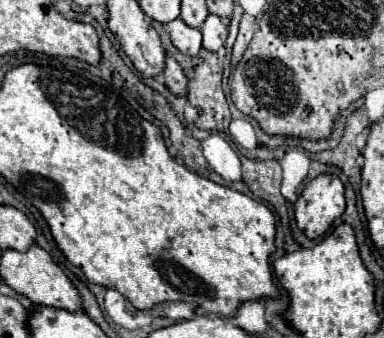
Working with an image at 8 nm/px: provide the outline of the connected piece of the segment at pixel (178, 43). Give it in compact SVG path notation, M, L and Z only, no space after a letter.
M176 18L166 24L172 44L184 54L198 54L202 50L202 34L198 28L188 26L182 18Z

